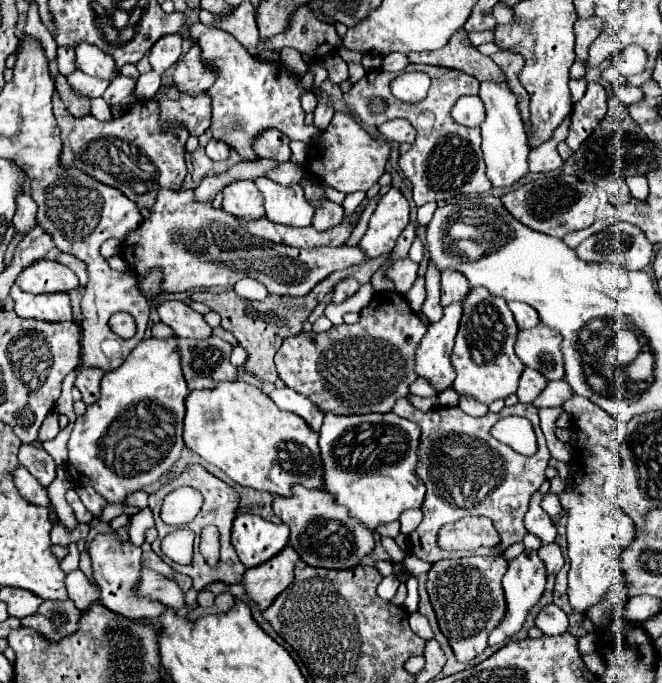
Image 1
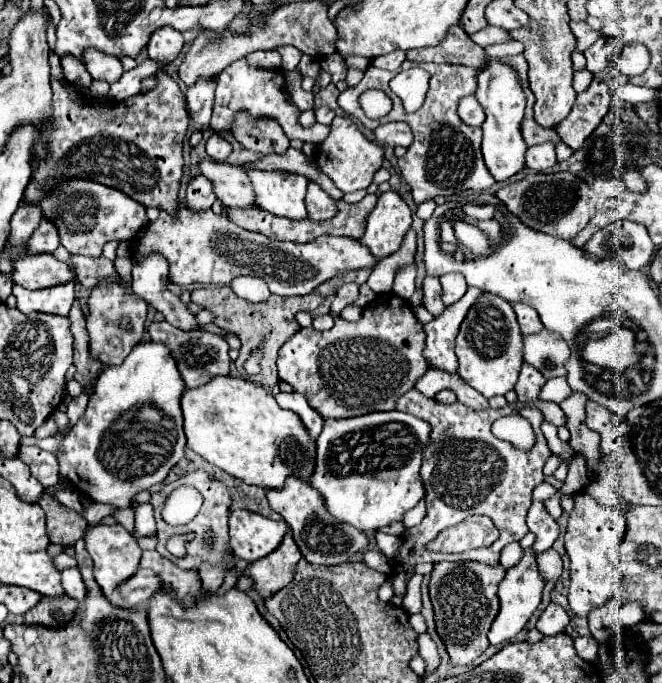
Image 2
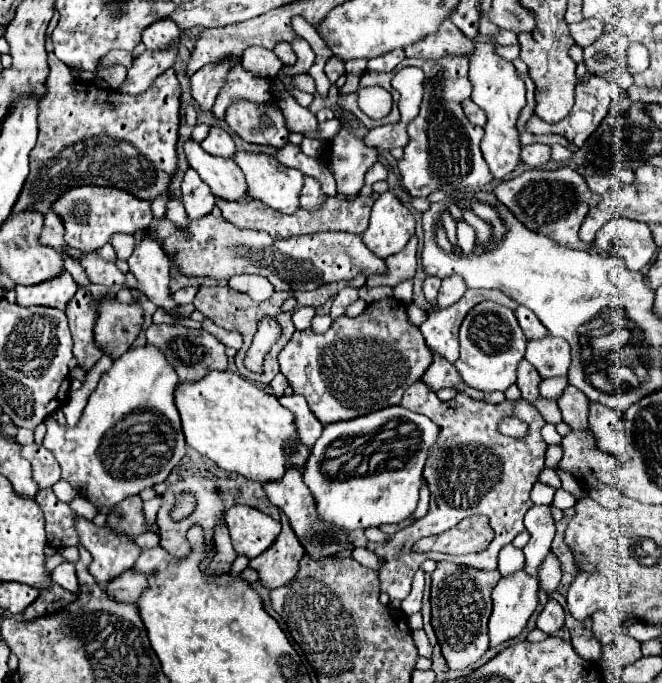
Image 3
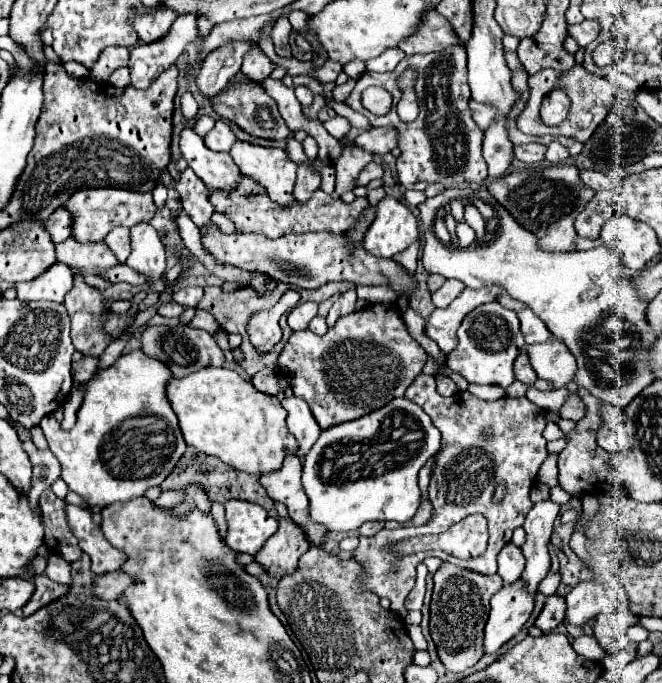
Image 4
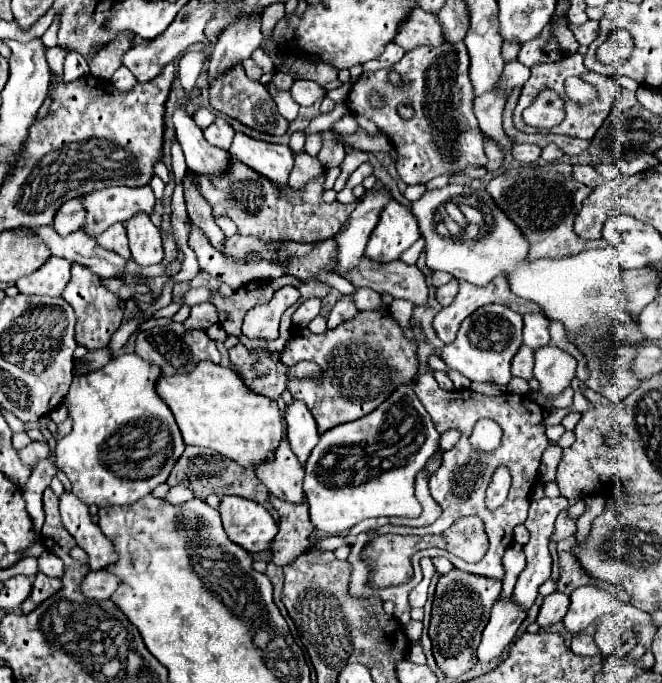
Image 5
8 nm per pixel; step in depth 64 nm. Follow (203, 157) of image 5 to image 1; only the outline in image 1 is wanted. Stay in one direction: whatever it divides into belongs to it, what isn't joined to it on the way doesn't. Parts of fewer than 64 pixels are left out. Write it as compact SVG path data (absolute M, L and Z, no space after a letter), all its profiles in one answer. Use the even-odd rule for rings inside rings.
M238 180L224 190L224 204L222 208L236 218L242 220L258 220L264 218L264 198L252 180Z

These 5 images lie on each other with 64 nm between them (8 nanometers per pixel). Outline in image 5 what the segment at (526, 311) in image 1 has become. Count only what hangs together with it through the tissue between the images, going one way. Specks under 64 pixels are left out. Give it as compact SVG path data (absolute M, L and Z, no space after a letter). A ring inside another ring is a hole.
M524 314L524 344L530 348L540 348L550 342L548 320L542 314Z

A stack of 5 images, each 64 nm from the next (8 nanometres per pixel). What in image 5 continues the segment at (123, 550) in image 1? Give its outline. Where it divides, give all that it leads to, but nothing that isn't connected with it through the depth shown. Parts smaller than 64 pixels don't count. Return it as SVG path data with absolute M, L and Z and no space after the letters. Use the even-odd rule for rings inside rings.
M74 494L60 496L60 514L64 528L76 538L78 546L88 554L92 570L104 570L116 564L118 556L112 542L102 534L102 530L92 522L88 506L80 502Z

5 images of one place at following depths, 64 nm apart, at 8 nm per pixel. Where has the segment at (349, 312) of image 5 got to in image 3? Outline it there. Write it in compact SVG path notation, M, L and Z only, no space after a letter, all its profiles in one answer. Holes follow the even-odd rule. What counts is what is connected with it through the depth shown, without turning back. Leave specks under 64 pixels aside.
M348 286L348 288L340 290L340 292L334 296L334 300L332 300L330 318L332 318L332 320L336 320L338 316L342 316L342 314L344 314L344 308L346 308L348 304L356 302L356 300L358 300L358 288L352 288L352 286Z

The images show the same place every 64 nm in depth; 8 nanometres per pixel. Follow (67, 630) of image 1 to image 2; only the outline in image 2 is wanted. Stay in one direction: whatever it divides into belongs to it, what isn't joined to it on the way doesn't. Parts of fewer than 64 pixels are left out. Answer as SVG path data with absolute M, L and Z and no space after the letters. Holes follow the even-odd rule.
M70 596L42 598L36 608L24 614L24 624L40 624L46 628L62 628L76 614L78 602Z

